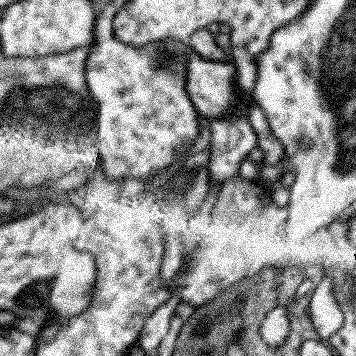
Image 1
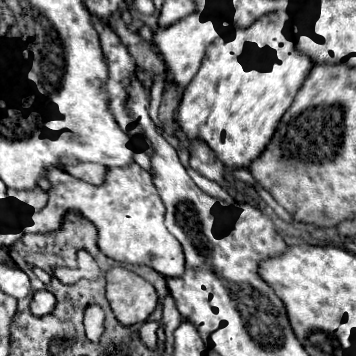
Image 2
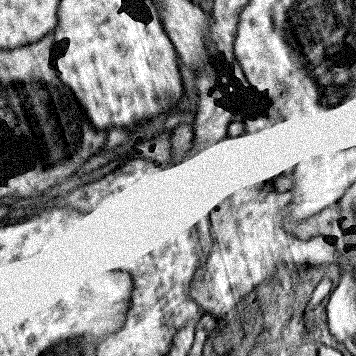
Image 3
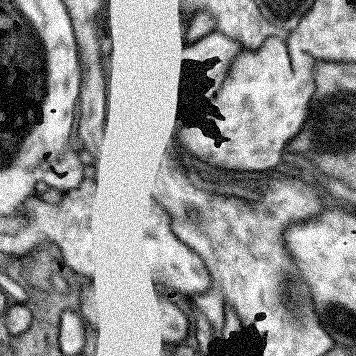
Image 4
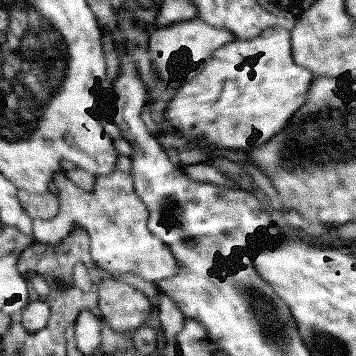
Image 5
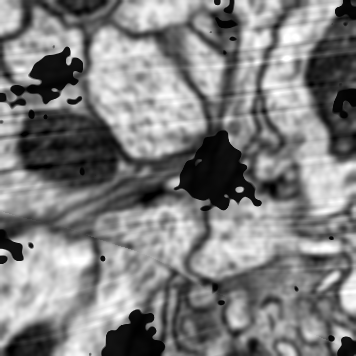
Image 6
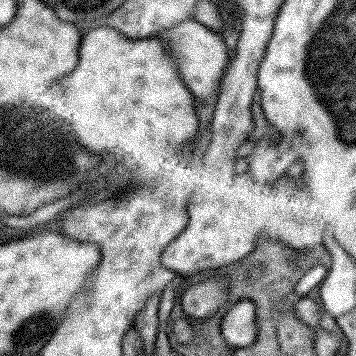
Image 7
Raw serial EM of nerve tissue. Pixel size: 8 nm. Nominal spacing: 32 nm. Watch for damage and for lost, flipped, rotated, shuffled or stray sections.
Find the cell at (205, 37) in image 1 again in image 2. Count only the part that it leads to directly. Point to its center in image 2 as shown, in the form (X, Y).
(178, 6)

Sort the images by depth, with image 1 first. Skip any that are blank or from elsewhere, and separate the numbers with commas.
1, 3, 6, 7, 4, 5, 2

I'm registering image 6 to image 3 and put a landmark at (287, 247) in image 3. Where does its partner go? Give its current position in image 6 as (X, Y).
(294, 244)

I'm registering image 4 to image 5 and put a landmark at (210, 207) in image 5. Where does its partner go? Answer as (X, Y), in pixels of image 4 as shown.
(239, 216)

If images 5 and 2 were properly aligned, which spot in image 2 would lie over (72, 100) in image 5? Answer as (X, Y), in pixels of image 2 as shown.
(74, 96)

